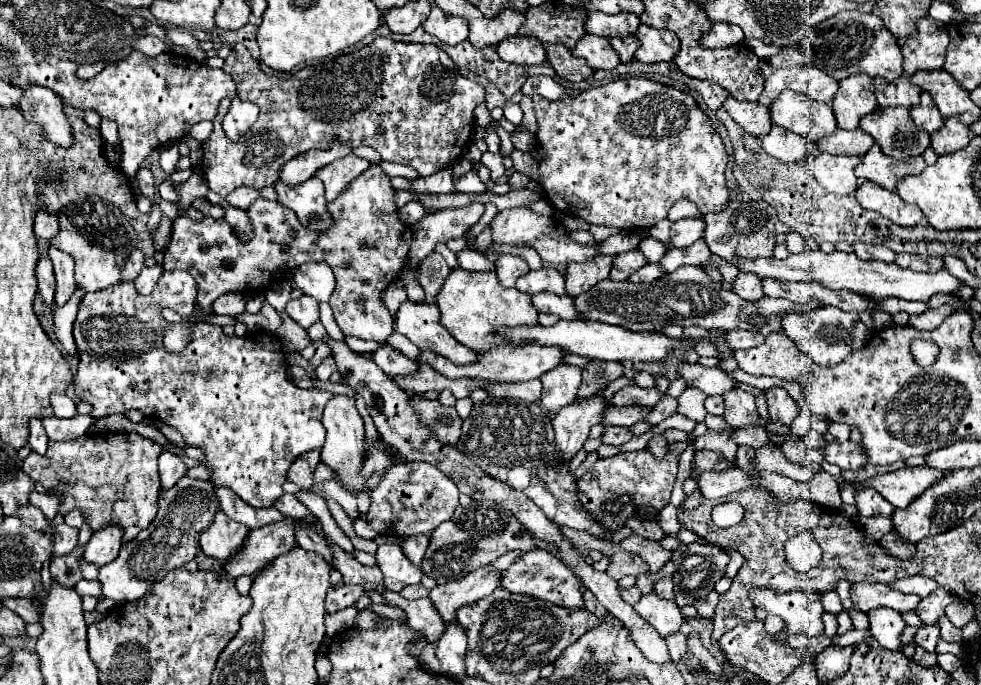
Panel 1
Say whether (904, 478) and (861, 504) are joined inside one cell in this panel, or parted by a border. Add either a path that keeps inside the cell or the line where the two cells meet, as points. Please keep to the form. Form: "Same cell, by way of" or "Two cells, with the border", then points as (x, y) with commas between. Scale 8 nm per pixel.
Two cells, with the border (857, 489), (873, 488), (895, 509)

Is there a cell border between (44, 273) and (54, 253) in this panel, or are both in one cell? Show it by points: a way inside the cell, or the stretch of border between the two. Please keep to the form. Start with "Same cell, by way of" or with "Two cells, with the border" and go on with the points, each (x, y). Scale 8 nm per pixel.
Two cells, with the border (48, 256), (52, 261), (55, 276), (55, 307)

